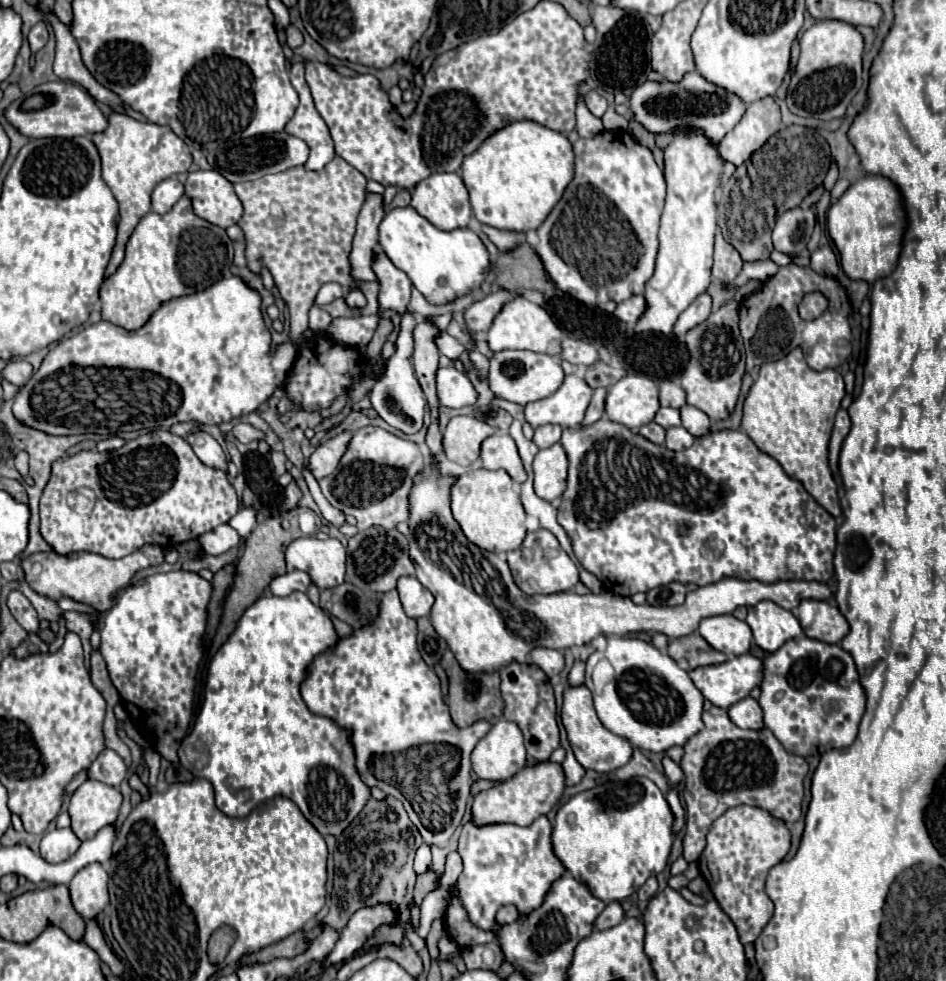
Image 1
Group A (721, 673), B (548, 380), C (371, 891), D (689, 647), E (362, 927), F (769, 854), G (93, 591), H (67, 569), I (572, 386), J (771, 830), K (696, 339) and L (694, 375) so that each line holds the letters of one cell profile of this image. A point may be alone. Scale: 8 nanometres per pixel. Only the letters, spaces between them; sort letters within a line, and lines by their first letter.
A
B
C
D
E
F J
G H
I
K L

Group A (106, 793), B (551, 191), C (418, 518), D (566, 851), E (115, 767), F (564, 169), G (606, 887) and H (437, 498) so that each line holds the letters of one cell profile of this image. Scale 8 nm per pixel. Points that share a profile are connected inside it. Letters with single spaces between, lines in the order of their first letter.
A
B F
C H
D G
E

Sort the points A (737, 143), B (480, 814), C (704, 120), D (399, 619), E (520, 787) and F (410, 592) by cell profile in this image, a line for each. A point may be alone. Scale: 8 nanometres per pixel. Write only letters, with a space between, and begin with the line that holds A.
A
B E
C
D
F

